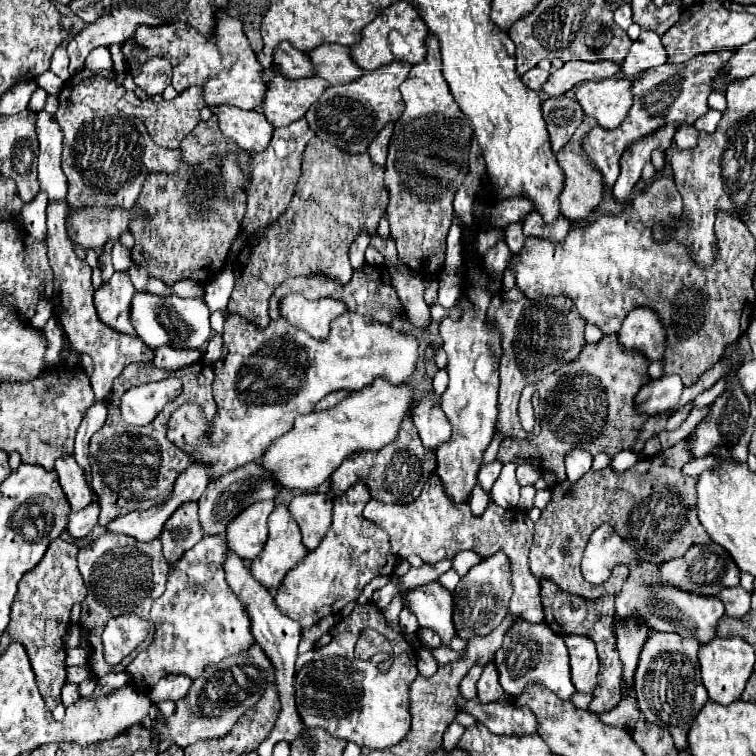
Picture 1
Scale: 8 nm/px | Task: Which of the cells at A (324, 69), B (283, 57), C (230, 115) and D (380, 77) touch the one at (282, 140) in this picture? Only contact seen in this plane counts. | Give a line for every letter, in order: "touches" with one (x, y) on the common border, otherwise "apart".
A: apart
B: apart
C: touches (268, 144)
D: touches (309, 126)

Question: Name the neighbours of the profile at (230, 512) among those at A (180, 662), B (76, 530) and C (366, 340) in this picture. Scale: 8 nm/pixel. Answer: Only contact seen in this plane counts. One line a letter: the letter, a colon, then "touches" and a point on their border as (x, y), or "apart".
A: touches (214, 534)
B: apart
C: touches (234, 469)

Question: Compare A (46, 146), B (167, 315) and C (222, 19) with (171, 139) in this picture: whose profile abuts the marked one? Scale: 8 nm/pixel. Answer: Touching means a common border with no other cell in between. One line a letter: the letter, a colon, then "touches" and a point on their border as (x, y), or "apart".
A: apart
B: apart
C: touches (199, 88)

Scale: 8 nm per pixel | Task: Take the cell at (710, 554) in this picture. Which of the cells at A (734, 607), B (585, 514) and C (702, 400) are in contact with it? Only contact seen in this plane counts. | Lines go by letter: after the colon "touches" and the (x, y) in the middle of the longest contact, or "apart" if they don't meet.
A: touches (728, 587)
B: touches (686, 551)
C: apart

